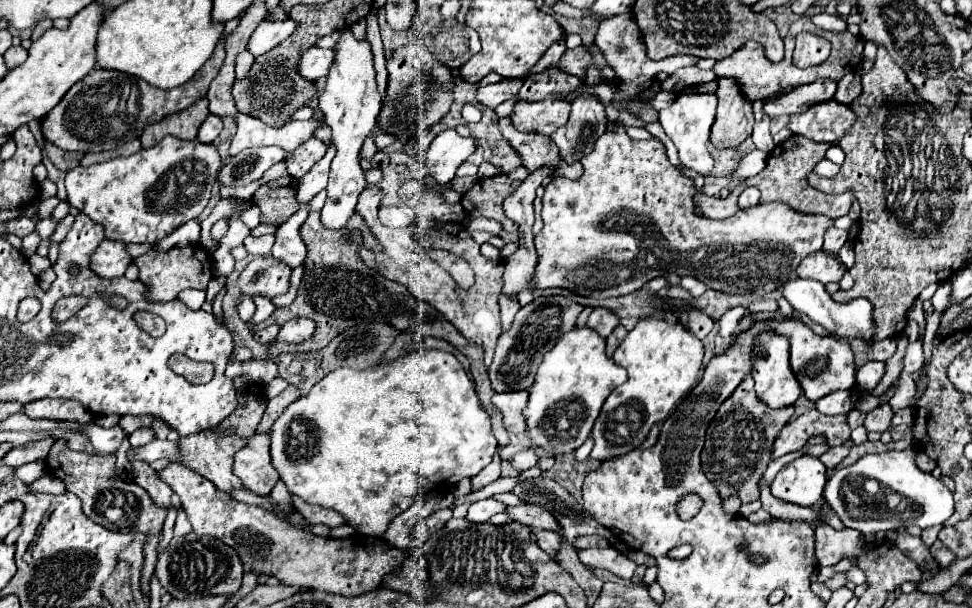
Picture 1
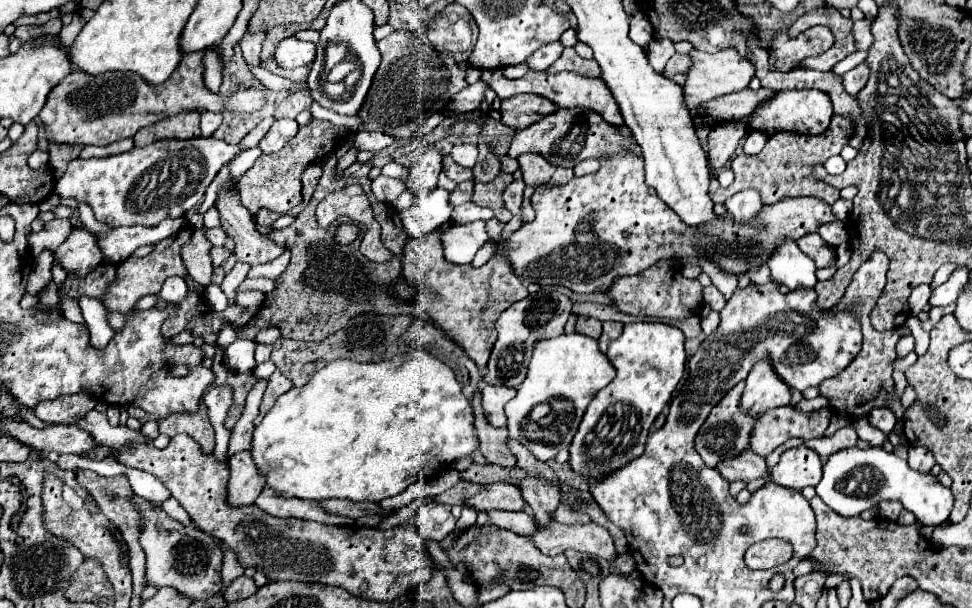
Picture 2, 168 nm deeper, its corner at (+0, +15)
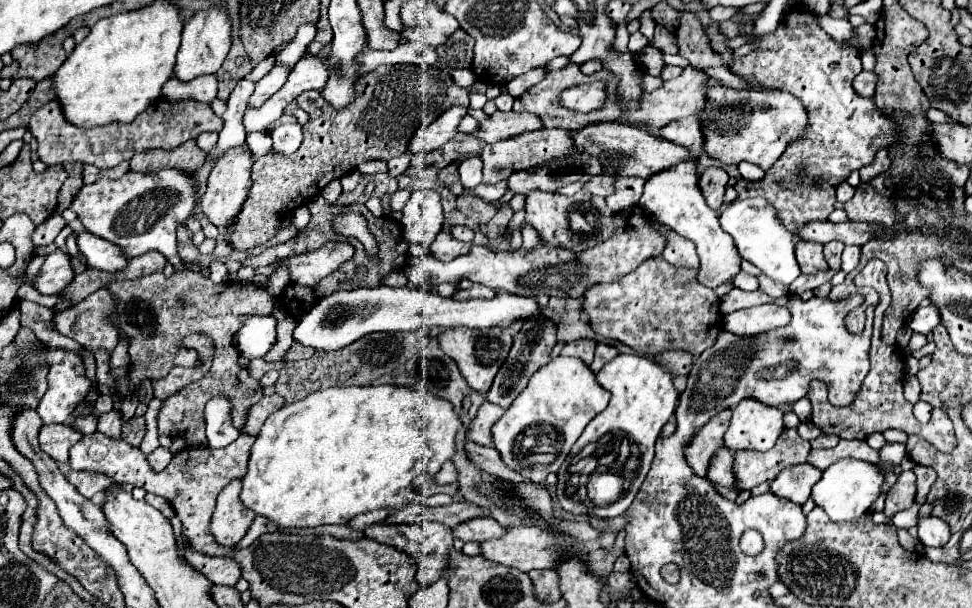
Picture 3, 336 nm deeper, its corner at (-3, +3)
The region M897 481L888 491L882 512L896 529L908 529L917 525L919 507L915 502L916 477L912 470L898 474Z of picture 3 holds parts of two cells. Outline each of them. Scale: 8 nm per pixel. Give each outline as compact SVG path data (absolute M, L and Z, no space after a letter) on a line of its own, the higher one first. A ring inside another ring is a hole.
M912 470L903 471L898 474L897 481L888 491L885 499L885 508L882 512L890 522L891 519L899 512L905 510L915 503L916 495L916 477Z
M915 502L909 508L901 511L899 510L899 512L895 514L889 523L893 524L896 529L903 528L909 530L909 528L917 525L918 512L921 505L922 504L917 504L917 502Z

